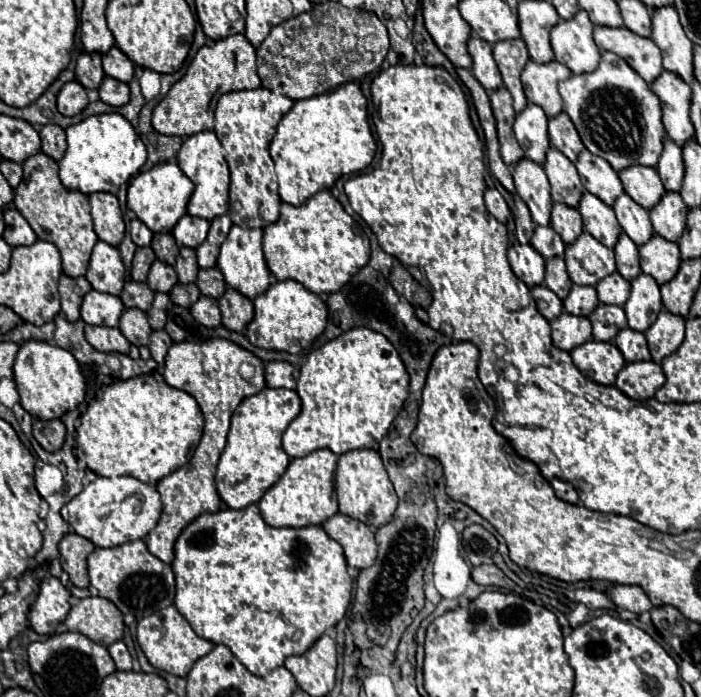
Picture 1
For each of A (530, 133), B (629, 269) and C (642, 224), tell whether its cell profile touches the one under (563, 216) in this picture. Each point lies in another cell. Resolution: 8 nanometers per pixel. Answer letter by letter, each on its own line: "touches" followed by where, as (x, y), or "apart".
A: apart
B: apart
C: apart

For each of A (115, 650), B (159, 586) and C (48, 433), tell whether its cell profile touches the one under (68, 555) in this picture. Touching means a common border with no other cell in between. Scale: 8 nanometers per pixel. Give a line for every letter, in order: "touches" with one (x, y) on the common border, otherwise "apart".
A: apart
B: touches (87, 569)
C: apart

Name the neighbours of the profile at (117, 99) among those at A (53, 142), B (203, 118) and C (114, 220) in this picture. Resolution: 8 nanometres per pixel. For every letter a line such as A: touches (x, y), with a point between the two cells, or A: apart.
A: apart
B: apart
C: apart

